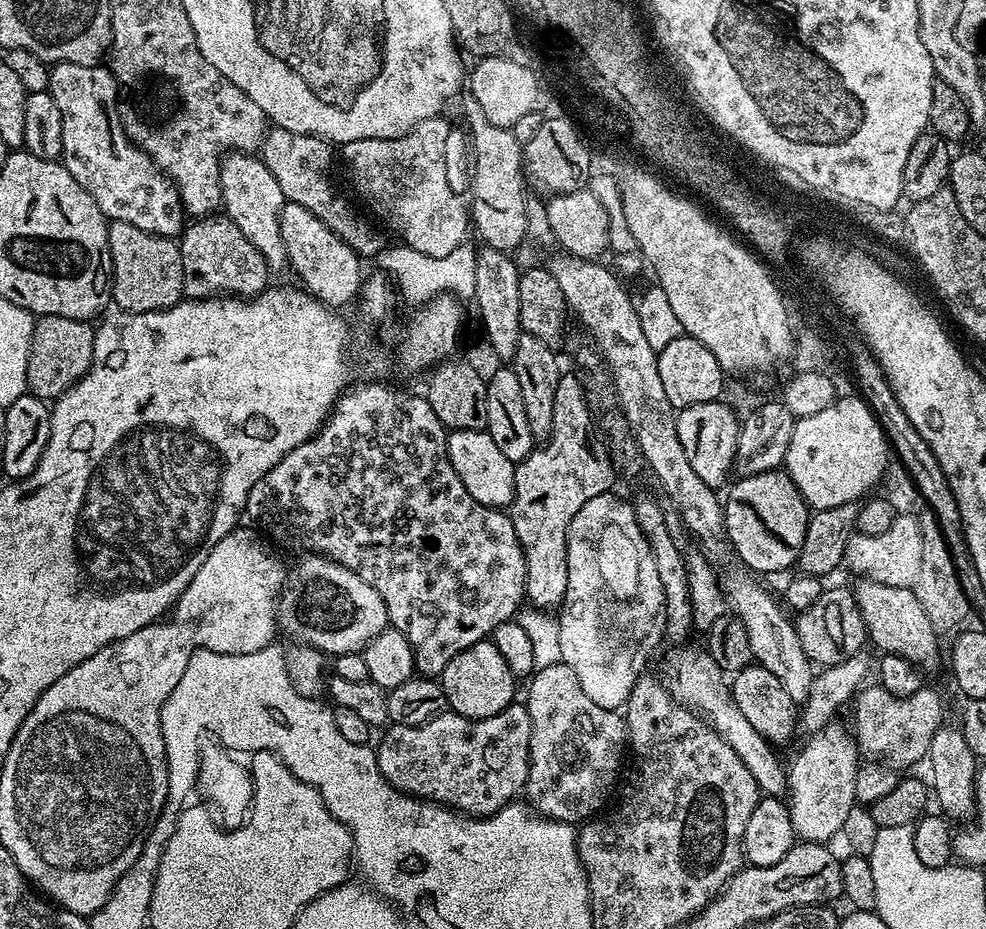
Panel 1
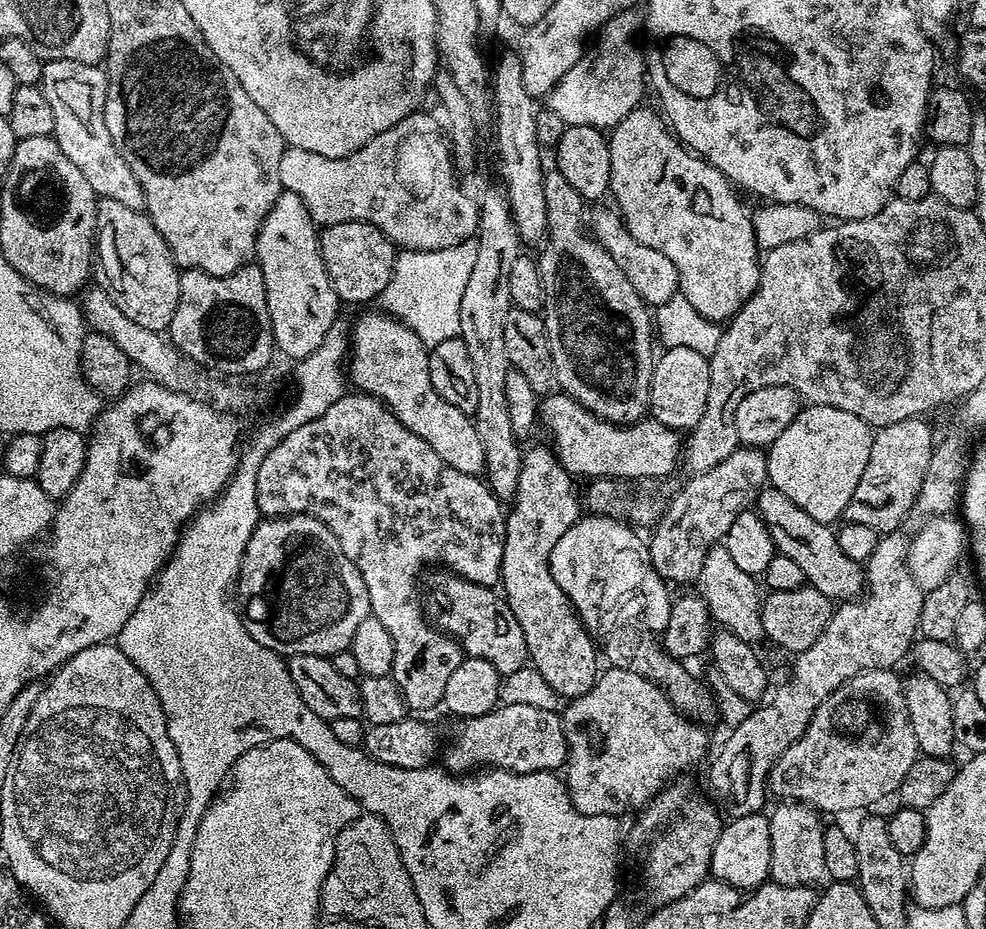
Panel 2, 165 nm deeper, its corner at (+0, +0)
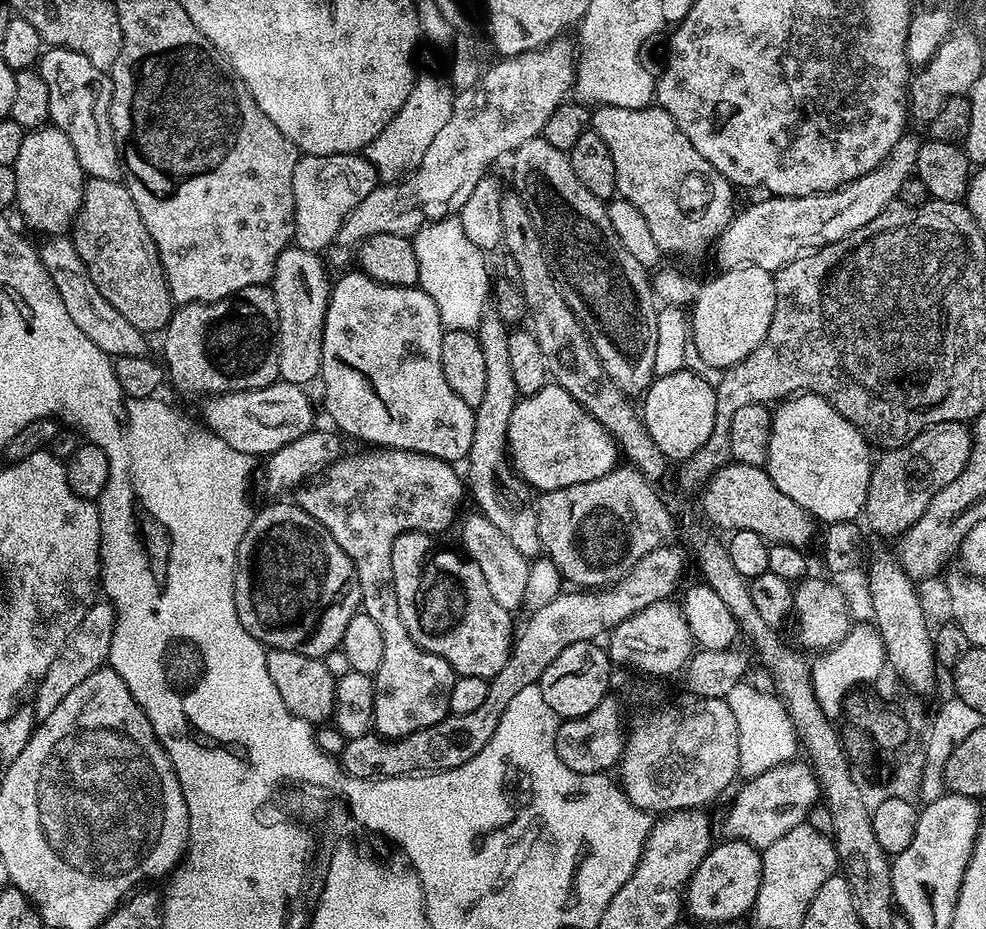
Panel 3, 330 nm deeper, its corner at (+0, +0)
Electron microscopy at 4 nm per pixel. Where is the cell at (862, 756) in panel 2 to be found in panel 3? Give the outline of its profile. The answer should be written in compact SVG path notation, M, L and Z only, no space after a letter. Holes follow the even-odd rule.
M807 763L779 764L762 774L745 779L740 793L732 800L724 816L724 832L728 840L741 840L758 849L770 847L782 834L800 828L807 821L808 811L821 799L820 783Z

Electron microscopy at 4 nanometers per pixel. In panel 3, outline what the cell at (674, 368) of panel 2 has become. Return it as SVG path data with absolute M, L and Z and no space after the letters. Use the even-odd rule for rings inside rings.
M681 370L674 374L656 376L652 385L642 397L642 419L654 446L670 462L683 462L690 459L702 446L710 434L714 434L716 421L716 390L714 385L706 382L698 373Z

